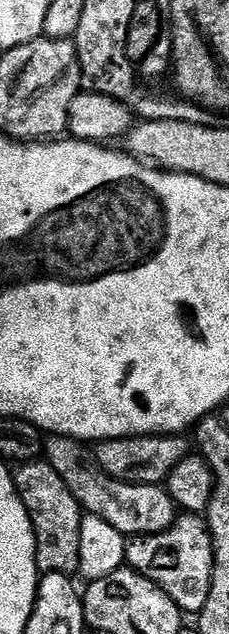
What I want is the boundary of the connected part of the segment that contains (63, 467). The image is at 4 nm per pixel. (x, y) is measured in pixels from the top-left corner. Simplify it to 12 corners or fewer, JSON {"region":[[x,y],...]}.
{"region":[[73,437],[45,442],[67,491],[89,516],[127,535],[159,533],[176,506],[162,485],[99,469]]}

